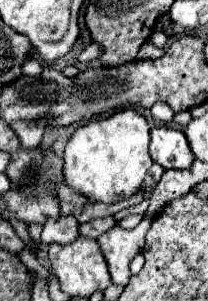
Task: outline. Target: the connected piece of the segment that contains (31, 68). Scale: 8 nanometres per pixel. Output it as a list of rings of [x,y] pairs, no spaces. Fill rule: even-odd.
[[[34,58],[28,59],[22,66],[22,73],[29,77],[39,77],[42,71],[42,65]]]

